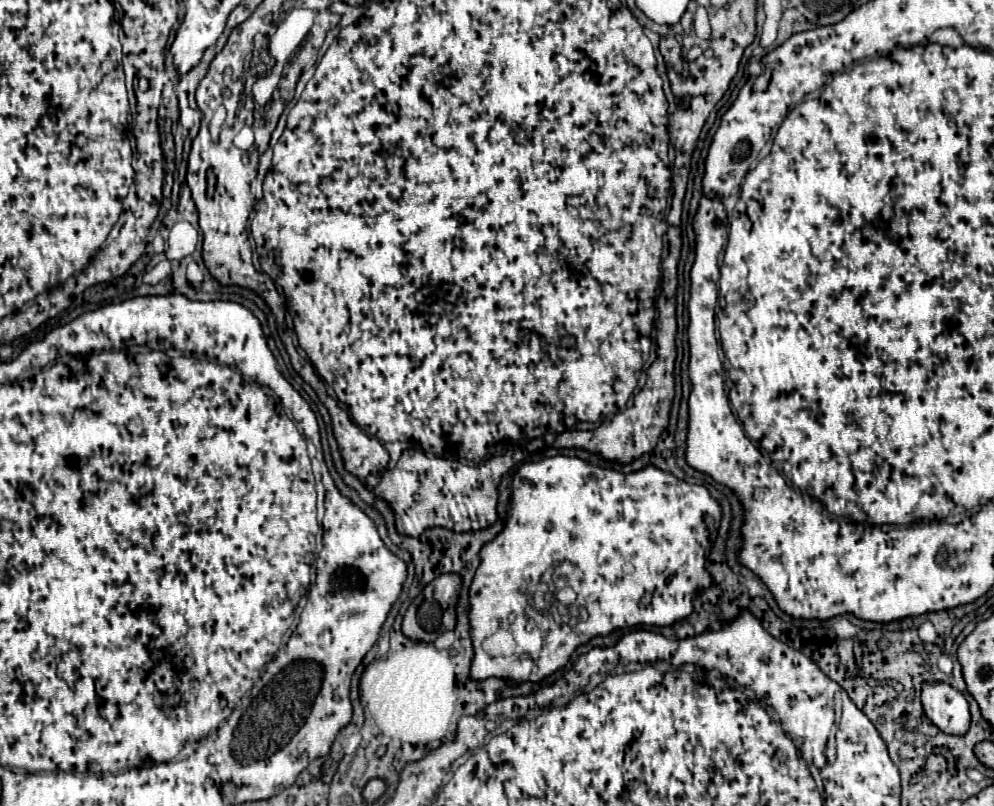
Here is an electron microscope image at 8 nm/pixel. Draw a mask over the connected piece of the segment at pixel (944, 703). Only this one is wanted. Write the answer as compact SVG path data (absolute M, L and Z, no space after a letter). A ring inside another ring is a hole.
M924 683L922 707L926 717L948 735L962 737L970 727L968 701L948 683Z

